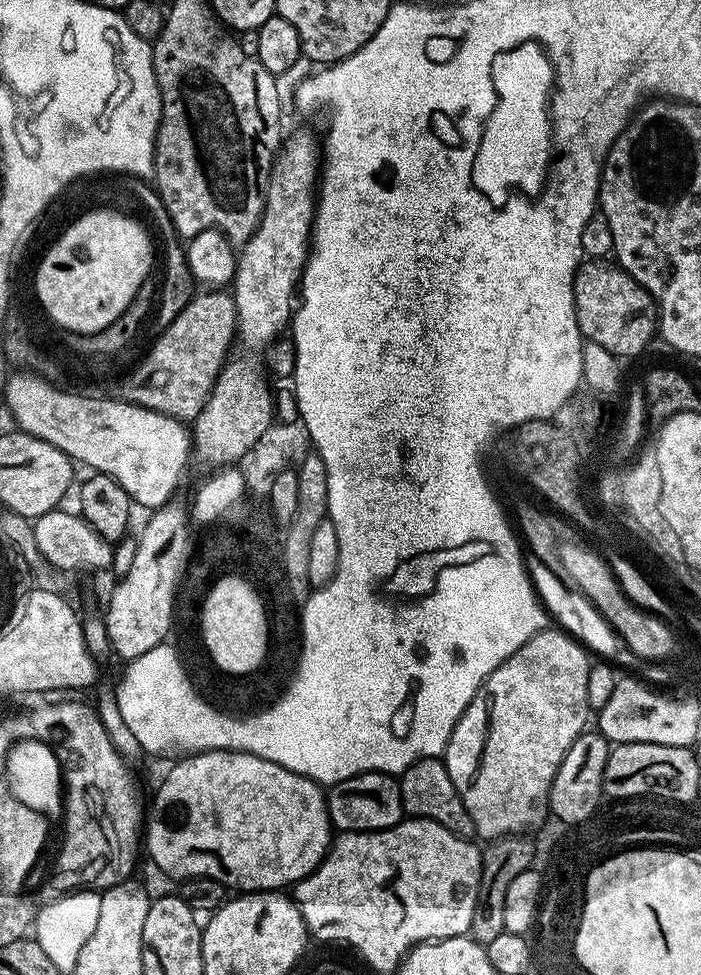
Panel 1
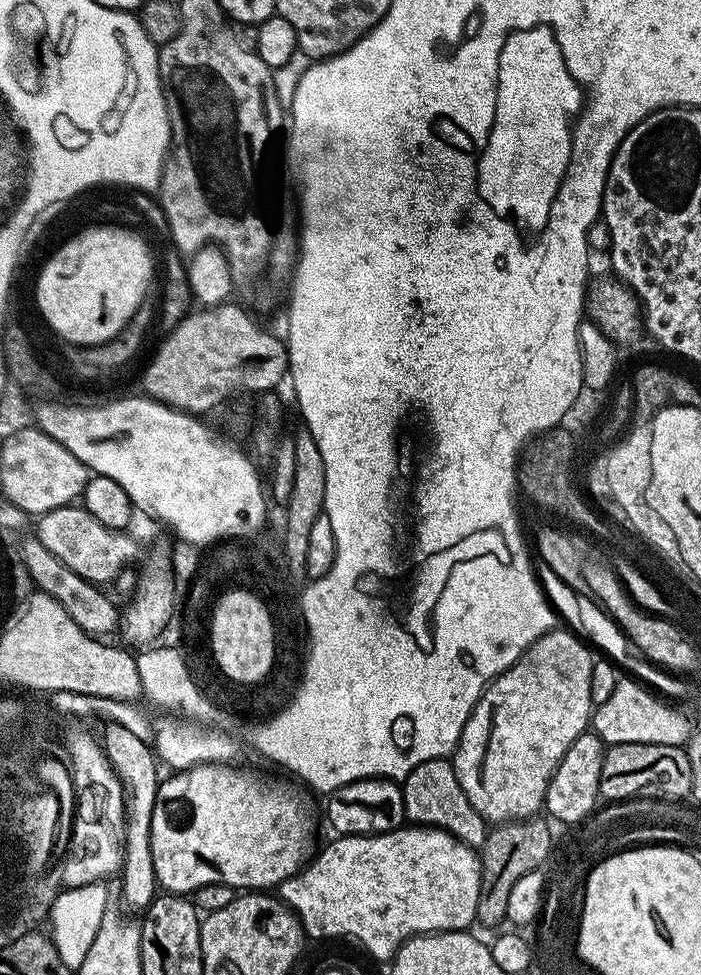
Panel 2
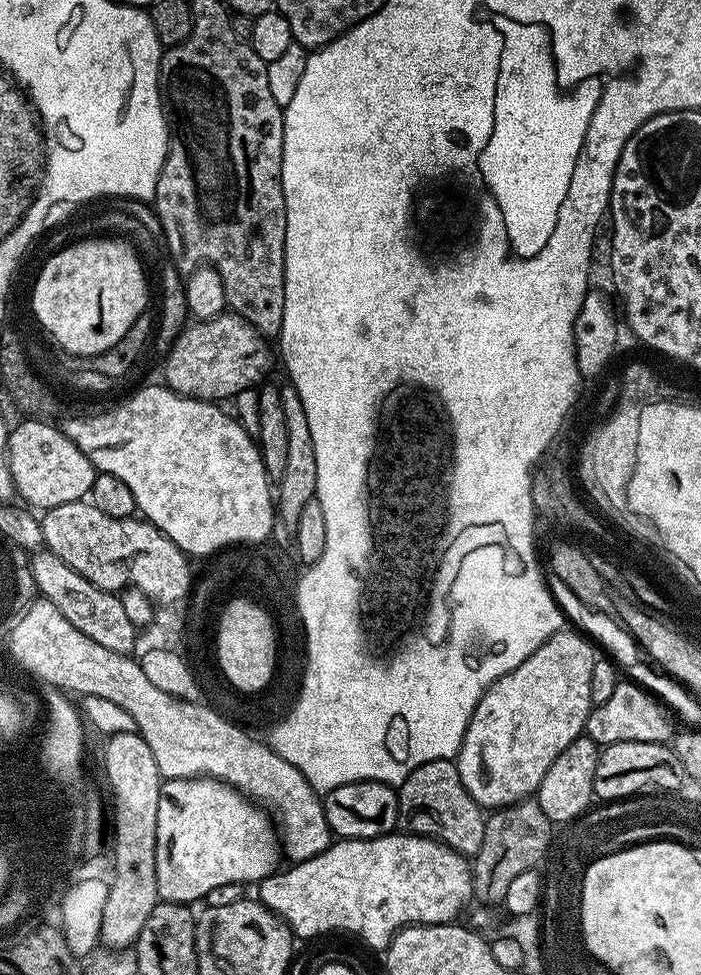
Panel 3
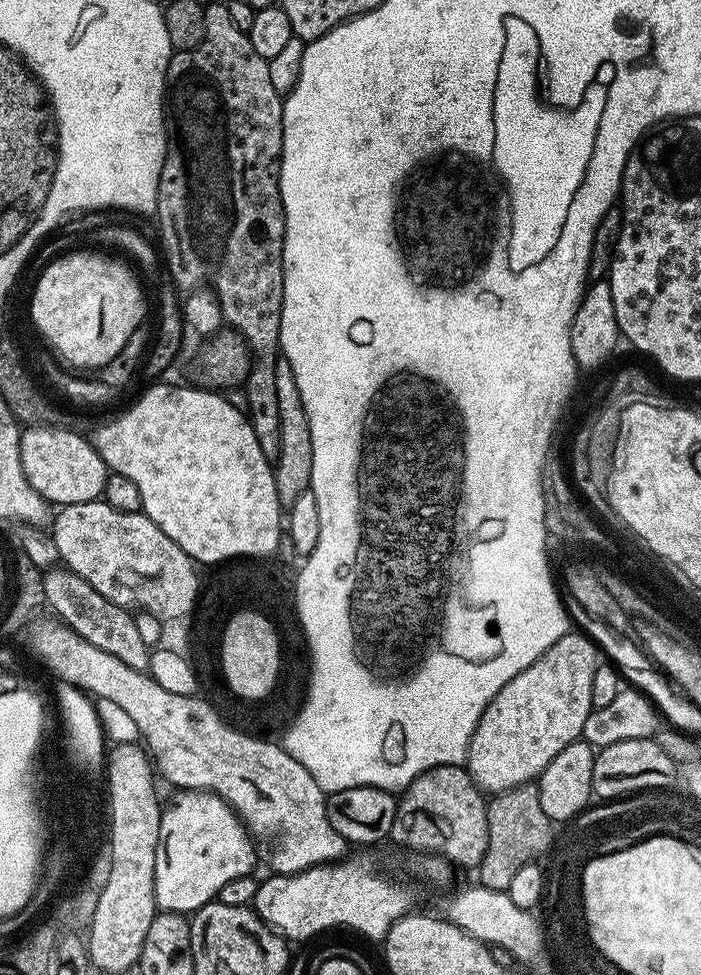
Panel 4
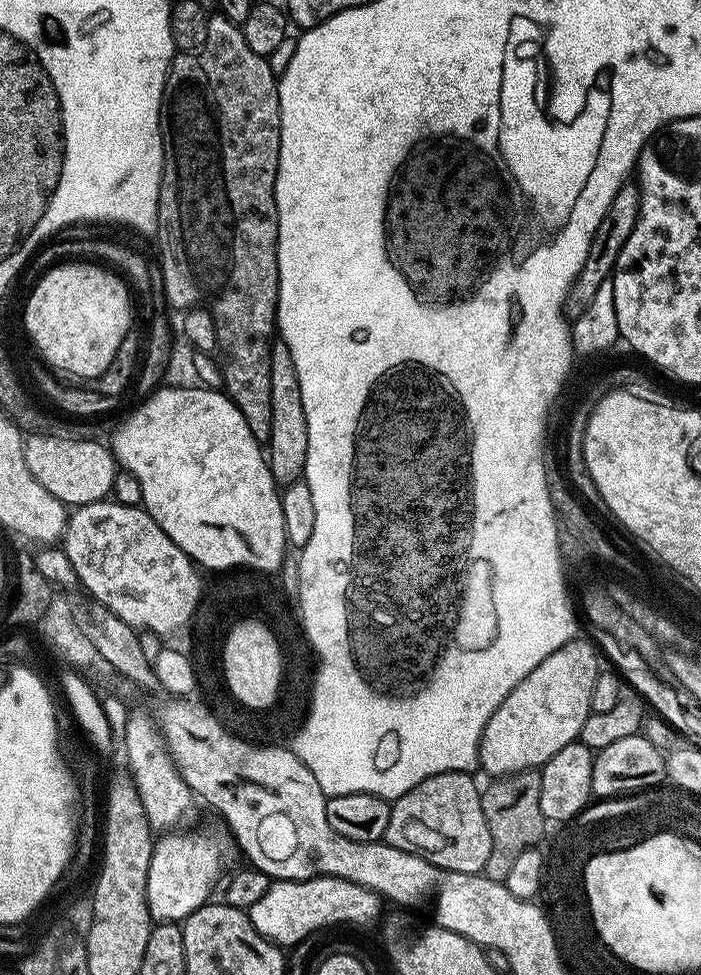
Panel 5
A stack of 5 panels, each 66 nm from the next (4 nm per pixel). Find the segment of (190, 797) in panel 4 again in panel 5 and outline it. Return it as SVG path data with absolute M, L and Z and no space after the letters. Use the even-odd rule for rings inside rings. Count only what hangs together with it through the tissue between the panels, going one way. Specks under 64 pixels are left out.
M169 831L152 845L152 861L148 871L148 909L156 922L183 922L194 910L209 903L212 887L220 876L220 840L204 832Z

